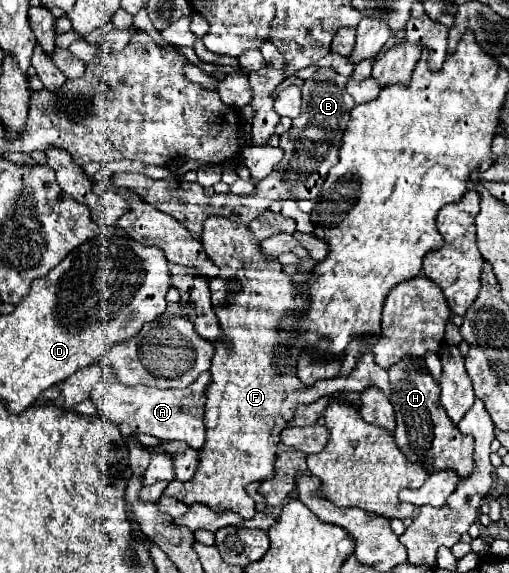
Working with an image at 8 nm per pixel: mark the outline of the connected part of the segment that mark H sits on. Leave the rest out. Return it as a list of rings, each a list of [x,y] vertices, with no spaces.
[[[409,356],[389,368],[389,380],[393,386],[391,404],[397,412],[395,442],[409,462],[421,462],[429,474],[439,470],[453,470],[463,480],[463,476],[469,476],[473,468],[473,440],[471,436],[461,436],[457,426],[447,418],[439,402],[439,384],[431,374],[419,372],[419,368],[419,360]]]

